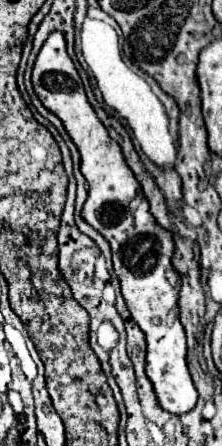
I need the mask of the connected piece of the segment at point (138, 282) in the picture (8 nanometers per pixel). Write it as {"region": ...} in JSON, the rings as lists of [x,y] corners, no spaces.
{"region":[[[52,32],[40,48],[32,70],[32,86],[40,102],[62,120],[68,136],[80,152],[80,170],[90,184],[82,218],[98,230],[112,248],[112,262],[120,280],[120,292],[132,320],[146,336],[146,376],[154,384],[158,404],[166,412],[184,414],[196,406],[198,392],[186,366],[186,334],[178,320],[180,284],[170,284],[166,278],[166,272],[172,270],[172,234],[160,228],[148,212],[148,202],[132,170],[126,166],[120,146],[108,136],[104,124],[94,114],[78,70],[66,52],[62,32]]]}

